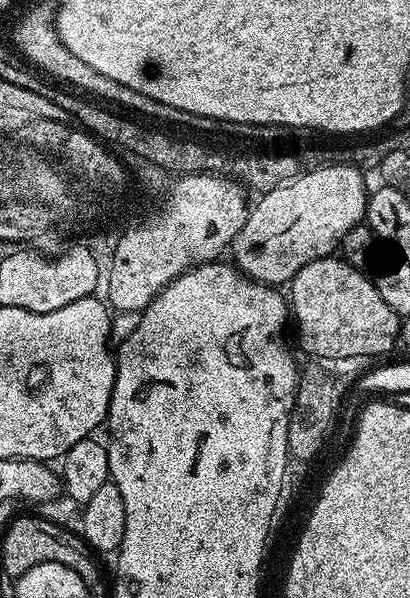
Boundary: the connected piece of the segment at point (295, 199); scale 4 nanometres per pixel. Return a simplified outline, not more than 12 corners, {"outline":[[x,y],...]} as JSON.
{"outline":[[359,166],[260,194],[230,254],[280,288],[365,221]]}

